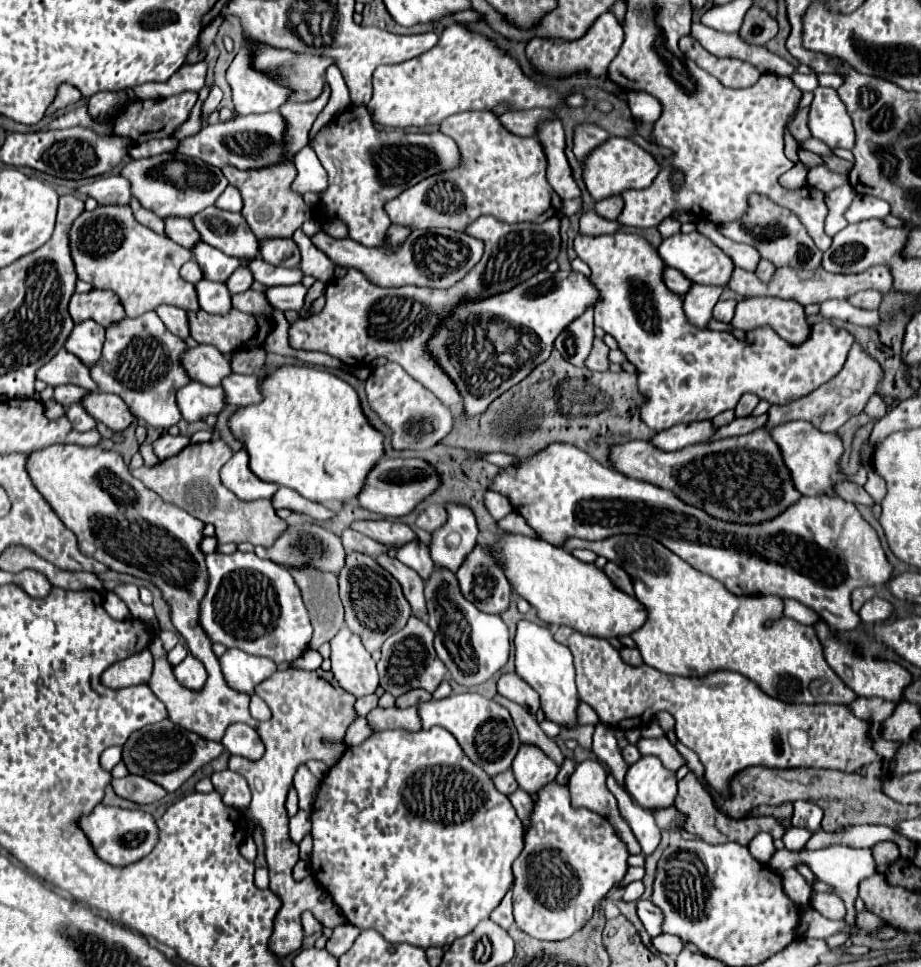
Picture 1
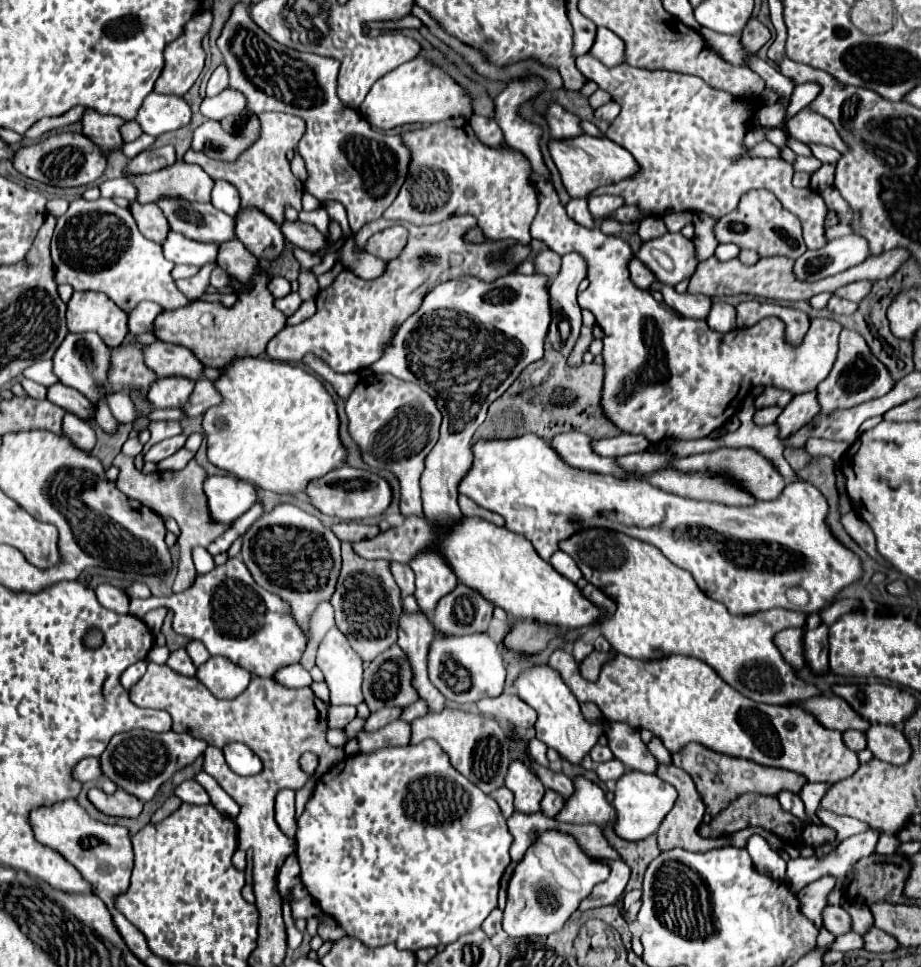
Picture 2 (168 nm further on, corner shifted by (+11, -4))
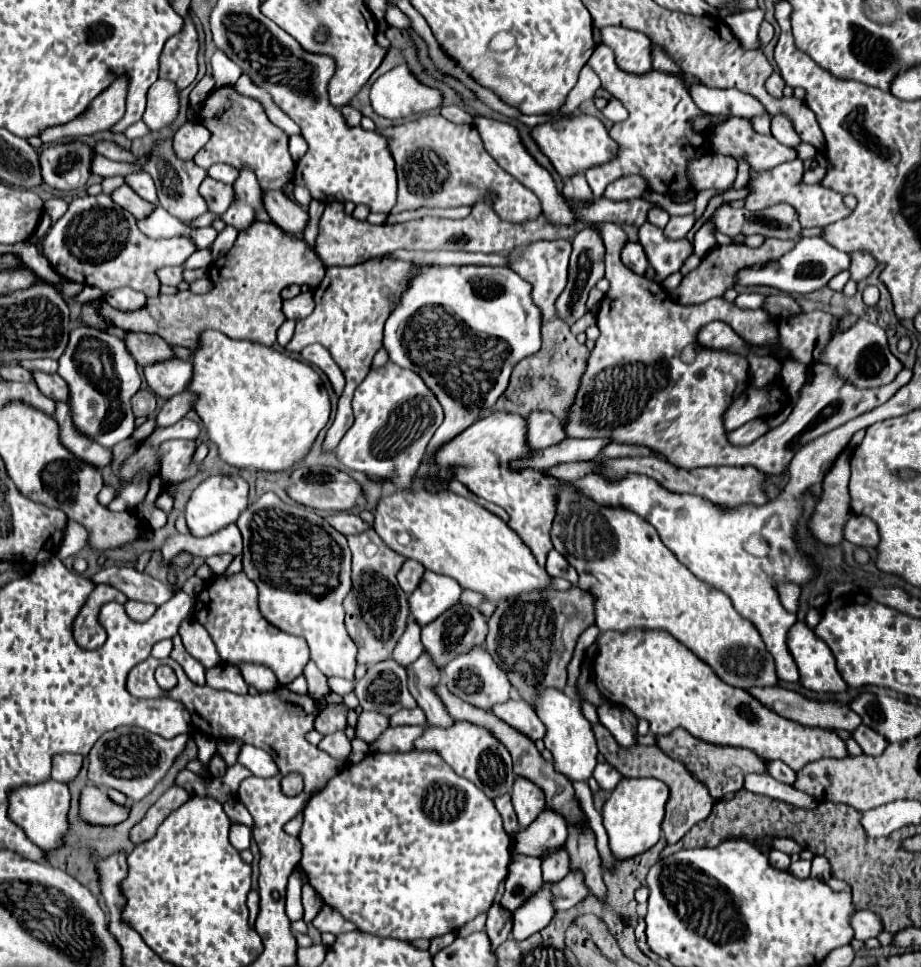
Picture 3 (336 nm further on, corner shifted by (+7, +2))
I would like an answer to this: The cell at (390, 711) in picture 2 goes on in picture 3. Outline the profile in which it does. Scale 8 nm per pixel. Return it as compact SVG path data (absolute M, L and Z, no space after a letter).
M363 711L357 719L355 737L365 741L365 743L373 743L387 727L389 727L389 717L383 717L381 713Z

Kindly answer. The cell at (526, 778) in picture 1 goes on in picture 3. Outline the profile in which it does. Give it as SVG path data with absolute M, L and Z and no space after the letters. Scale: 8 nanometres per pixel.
M523 777L515 779L511 799L521 829L529 827L537 819L537 815L545 809L543 791L537 785L531 785L531 781L523 781Z

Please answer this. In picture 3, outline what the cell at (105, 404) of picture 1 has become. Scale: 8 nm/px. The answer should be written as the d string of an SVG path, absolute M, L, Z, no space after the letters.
M33 371L33 381L39 387L43 395L47 395L53 401L67 401L67 383L55 373L47 375L41 371Z

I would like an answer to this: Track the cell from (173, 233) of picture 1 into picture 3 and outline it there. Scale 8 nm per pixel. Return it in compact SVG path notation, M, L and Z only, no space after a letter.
M125 183L111 193L111 199L113 199L119 207L123 207L125 211L129 211L133 217L137 217L137 219L139 219L139 217L147 217L147 213L151 213L151 209L155 207L155 205L143 201L143 199L141 199L131 187L127 187Z

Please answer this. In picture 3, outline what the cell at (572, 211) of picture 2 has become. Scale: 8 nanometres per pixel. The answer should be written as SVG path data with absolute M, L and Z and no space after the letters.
M577 173L577 175L569 177L569 179L565 179L561 193L567 199L579 199L579 201L591 201L593 199L593 193L591 193L591 189L589 189L583 173Z

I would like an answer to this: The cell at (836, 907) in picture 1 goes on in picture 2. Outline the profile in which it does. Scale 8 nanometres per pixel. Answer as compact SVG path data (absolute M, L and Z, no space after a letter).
M825 905L825 909L823 909L823 927L827 931L831 931L833 935L847 933L851 929L851 917L841 907Z

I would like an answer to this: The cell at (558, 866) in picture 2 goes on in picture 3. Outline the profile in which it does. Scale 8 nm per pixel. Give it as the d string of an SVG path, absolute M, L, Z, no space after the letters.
M545 883L543 889L531 901L527 901L527 905L523 905L513 913L513 931L511 931L513 939L523 941L531 937L533 933L549 925L551 917L553 917L551 883Z

